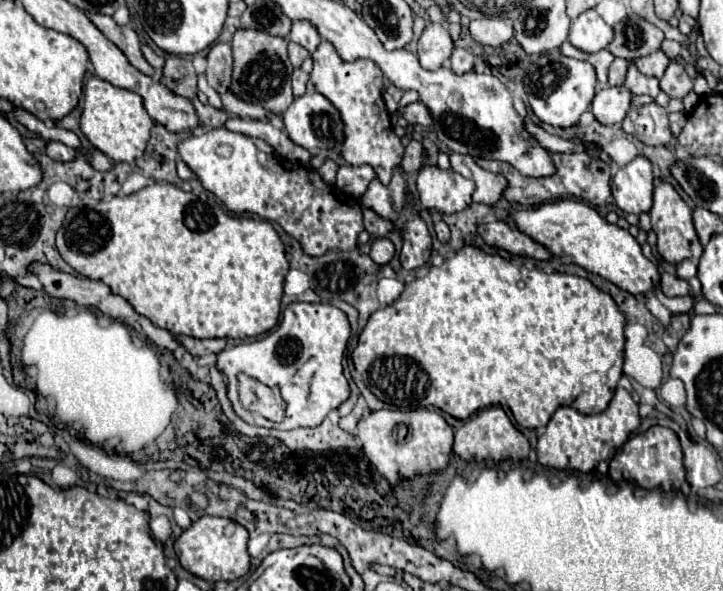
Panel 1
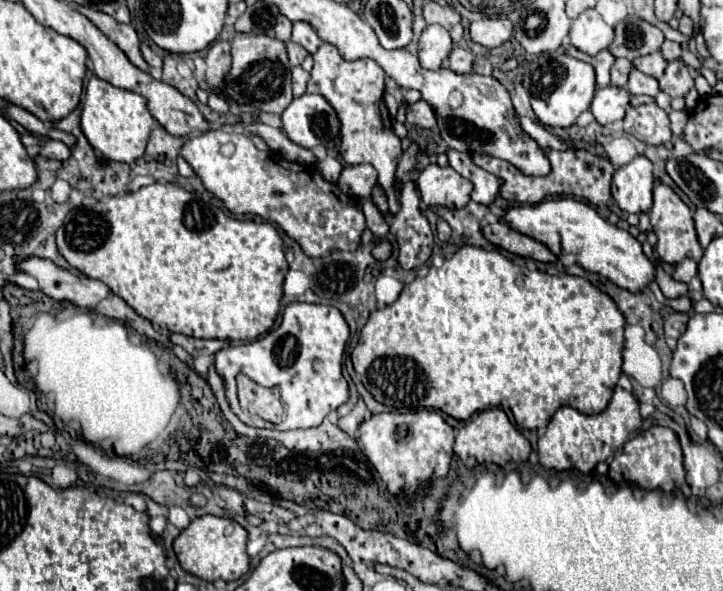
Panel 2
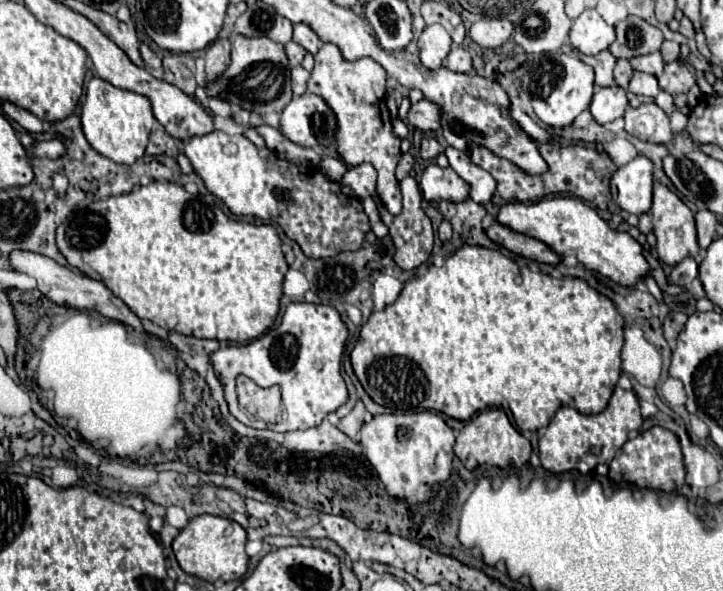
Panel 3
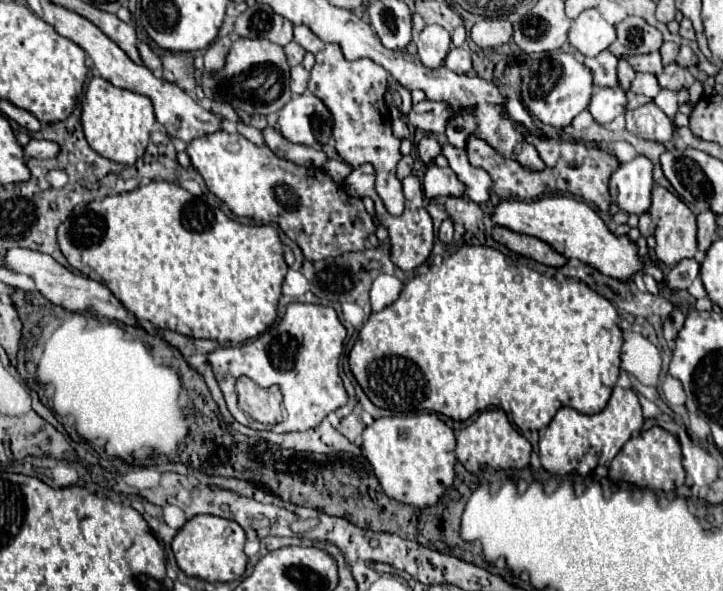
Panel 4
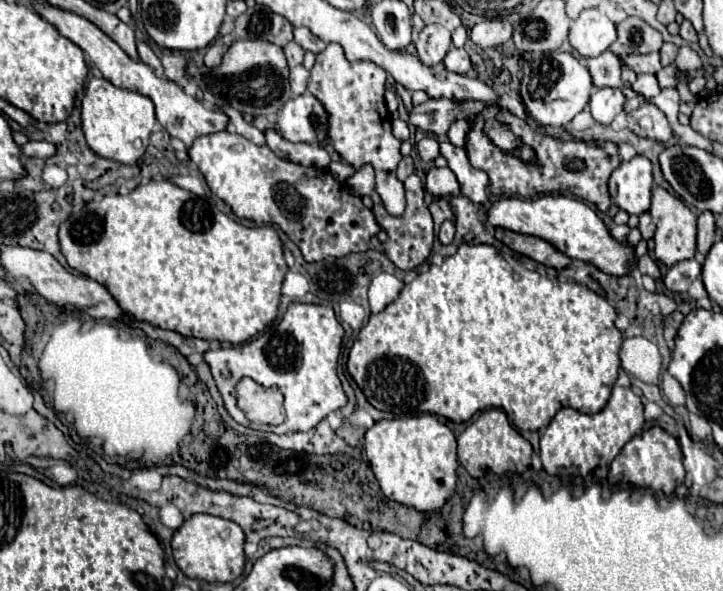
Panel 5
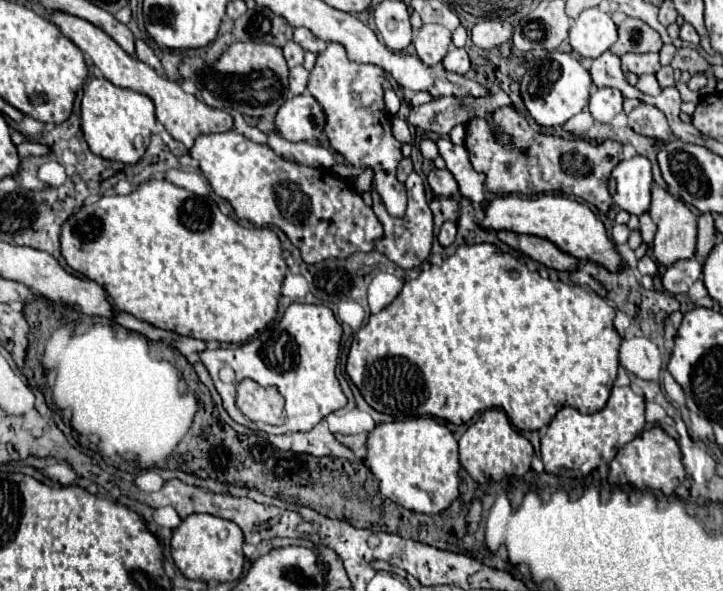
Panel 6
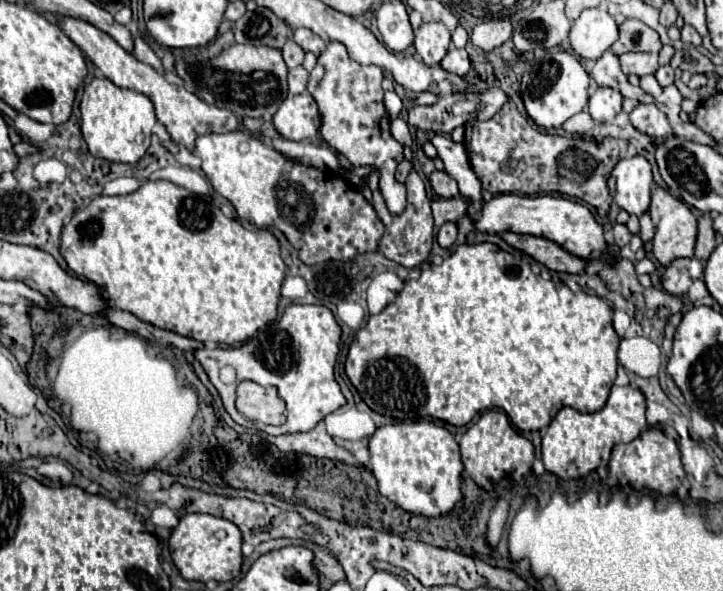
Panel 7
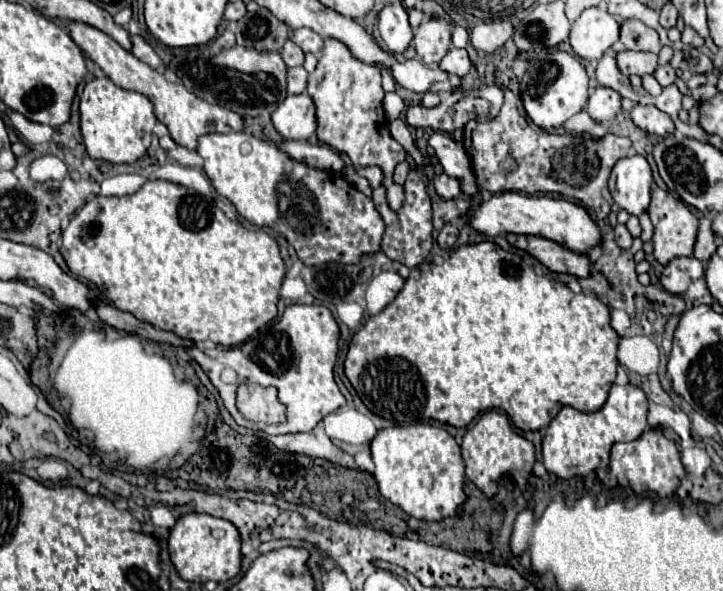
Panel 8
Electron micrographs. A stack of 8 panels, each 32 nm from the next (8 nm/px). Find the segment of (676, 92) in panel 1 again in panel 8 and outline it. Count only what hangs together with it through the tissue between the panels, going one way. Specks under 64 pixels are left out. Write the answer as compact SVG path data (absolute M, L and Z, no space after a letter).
M666 64L666 66L658 66L658 68L656 68L654 78L656 78L662 86L670 86L670 84L674 84L676 74L674 74L674 68L672 68L670 64Z

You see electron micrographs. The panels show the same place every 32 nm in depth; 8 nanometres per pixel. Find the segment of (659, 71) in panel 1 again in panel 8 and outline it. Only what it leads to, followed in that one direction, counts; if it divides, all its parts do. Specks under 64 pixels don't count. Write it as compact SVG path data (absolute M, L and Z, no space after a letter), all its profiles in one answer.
M620 52L614 54L618 60L618 68L622 70L622 74L630 76L630 74L652 74L658 66L658 56L652 52Z

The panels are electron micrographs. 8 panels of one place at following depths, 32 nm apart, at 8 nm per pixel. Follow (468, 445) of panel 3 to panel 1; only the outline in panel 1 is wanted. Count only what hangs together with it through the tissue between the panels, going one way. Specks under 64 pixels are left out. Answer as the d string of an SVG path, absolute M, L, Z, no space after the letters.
M492 406L492 408L484 408L480 412L476 412L474 416L470 416L454 434L454 446L452 450L464 458L466 462L482 462L482 460L522 460L528 456L530 452L530 442L528 438L514 428L514 424L510 422L510 418L506 416L506 412L500 406Z

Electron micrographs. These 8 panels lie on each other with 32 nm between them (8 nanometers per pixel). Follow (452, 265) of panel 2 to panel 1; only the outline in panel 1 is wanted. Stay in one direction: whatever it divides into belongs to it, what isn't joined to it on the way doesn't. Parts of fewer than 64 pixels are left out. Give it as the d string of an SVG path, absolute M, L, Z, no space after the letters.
M464 246L452 258L444 260L444 264L440 268L432 266L424 278L416 278L414 282L406 284L404 292L400 294L400 298L394 304L388 304L370 316L366 328L362 330L362 334L358 338L358 346L352 352L352 360L354 360L356 370L360 372L362 380L370 388L370 392L376 394L382 402L386 402L398 410L416 410L416 408L436 406L454 418L466 420L476 410L496 406L496 404L506 404L512 410L514 420L520 426L534 430L534 428L546 426L558 406L570 406L582 414L598 414L598 412L606 410L608 402L614 396L616 384L622 376L624 324L626 324L624 314L618 310L612 296L598 290L596 286L592 286L592 282L586 278L568 276L568 274L560 274L560 272L544 274L538 270L528 270L524 266L510 264L508 260L504 260L498 254L486 254L476 246Z

